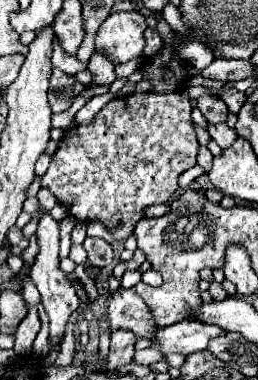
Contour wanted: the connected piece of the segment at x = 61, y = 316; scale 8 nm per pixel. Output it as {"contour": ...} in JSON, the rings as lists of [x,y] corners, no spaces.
{"contour":[[[45,212],[39,220],[39,228],[37,228],[37,244],[39,244],[39,252],[35,256],[35,264],[31,268],[31,278],[35,282],[35,286],[41,292],[41,300],[45,306],[45,312],[49,314],[49,344],[55,346],[63,340],[63,332],[65,332],[65,322],[69,318],[69,314],[79,306],[79,296],[75,292],[75,288],[67,282],[67,274],[59,268],[59,222],[51,216],[51,212]]]}

